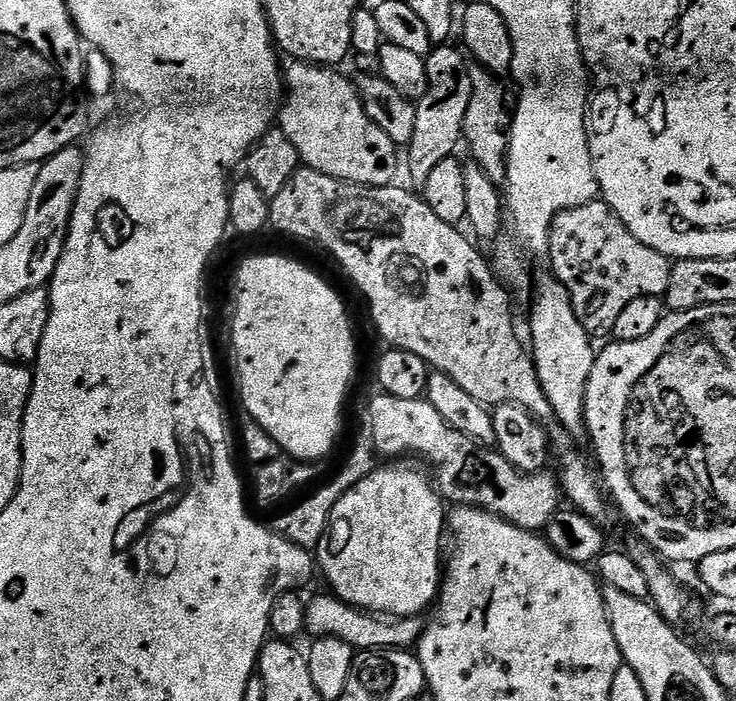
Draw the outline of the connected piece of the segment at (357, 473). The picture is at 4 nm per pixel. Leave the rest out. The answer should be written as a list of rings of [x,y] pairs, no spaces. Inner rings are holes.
[[[367,434],[361,436],[361,440],[353,446],[352,453],[348,456],[348,461],[333,474],[332,480],[326,481],[313,496],[306,497],[301,504],[294,505],[289,512],[284,512],[277,518],[276,524],[274,523],[274,530],[279,536],[286,538],[291,544],[299,548],[316,550],[321,547],[332,519],[334,506],[355,484],[362,482],[362,478],[366,478],[371,472],[376,471],[378,467],[378,457],[376,448],[372,445],[372,437]]]

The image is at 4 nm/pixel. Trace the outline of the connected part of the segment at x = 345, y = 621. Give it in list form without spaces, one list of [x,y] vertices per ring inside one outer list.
[[[334,594],[316,596],[306,604],[306,618],[304,626],[307,635],[312,638],[329,636],[346,642],[353,650],[360,652],[374,652],[378,648],[411,649],[419,644],[420,635],[426,627],[420,616],[393,616],[381,618],[376,614],[369,614],[361,609],[353,608],[345,600],[339,600]]]

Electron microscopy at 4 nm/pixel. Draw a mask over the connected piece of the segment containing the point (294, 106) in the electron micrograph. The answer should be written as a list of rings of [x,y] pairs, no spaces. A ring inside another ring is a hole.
[[[289,63],[286,68],[286,91],[278,108],[279,131],[294,142],[294,150],[298,150],[301,161],[307,167],[318,170],[330,178],[345,180],[348,184],[367,184],[369,188],[387,188],[396,176],[396,152],[398,145],[378,127],[366,114],[356,93],[355,83],[332,66]]]

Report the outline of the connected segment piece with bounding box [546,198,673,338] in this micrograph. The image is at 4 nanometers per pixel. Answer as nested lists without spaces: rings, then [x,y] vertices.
[[[603,199],[562,210],[552,220],[548,230],[546,255],[552,265],[550,271],[566,286],[574,314],[588,332],[589,337],[607,337],[614,330],[614,321],[634,298],[663,297],[670,286],[673,261],[650,250],[614,214]]]

